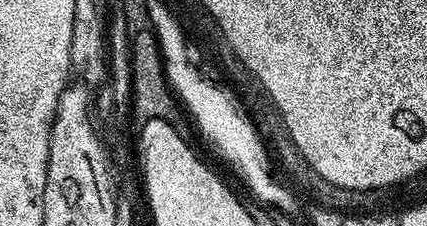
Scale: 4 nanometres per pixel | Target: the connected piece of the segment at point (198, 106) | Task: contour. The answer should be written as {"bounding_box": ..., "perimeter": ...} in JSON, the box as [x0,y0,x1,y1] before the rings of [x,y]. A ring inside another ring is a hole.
{"bounding_box":[157,31,275,194],"perimeter":[[[161,31],[157,34],[159,49],[163,54],[168,82],[178,95],[180,102],[195,119],[202,135],[213,143],[222,157],[231,163],[253,194],[269,193],[275,188],[273,165],[254,122],[244,113],[236,96],[221,86],[209,81],[205,75],[195,75],[187,67],[185,49],[177,31]]]}

